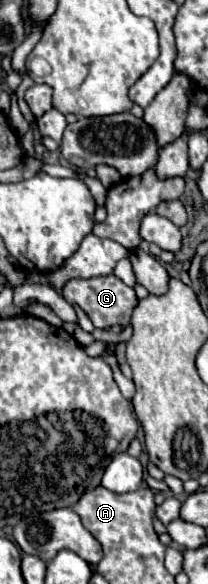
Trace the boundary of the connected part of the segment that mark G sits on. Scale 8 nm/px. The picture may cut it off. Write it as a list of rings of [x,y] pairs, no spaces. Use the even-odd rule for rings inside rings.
[[[112,274],[104,276],[104,278],[86,278],[86,280],[84,278],[72,278],[64,284],[62,296],[68,304],[80,306],[88,314],[92,324],[100,330],[106,330],[106,328],[112,328],[112,326],[126,328],[130,324],[130,314],[132,314],[134,306],[138,304],[134,290]]]

